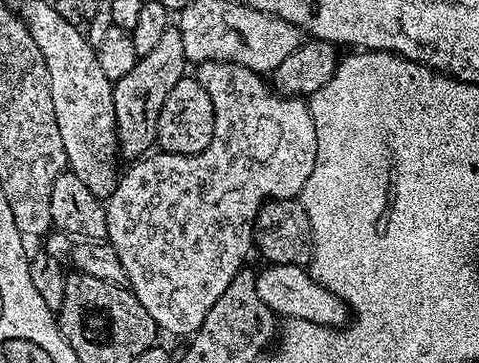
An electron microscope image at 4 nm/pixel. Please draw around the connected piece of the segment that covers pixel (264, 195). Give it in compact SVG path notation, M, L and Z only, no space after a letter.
M200 62L196 66L198 83L212 96L212 108L214 109L214 135L199 154L163 154L151 153L143 156L133 163L130 171L123 173L118 180L118 187L105 199L106 207L106 238L109 245L114 247L116 256L120 256L120 264L124 264L126 282L134 295L148 308L148 316L158 326L159 331L170 334L186 334L193 336L204 324L204 316L208 316L212 304L220 300L220 295L237 274L243 270L246 257L254 246L254 221L258 210L267 200L272 198L298 198L301 195L308 176L312 176L312 168L316 164L316 124L312 124L312 112L305 97L283 97L263 75L254 70L244 68L235 62Z

